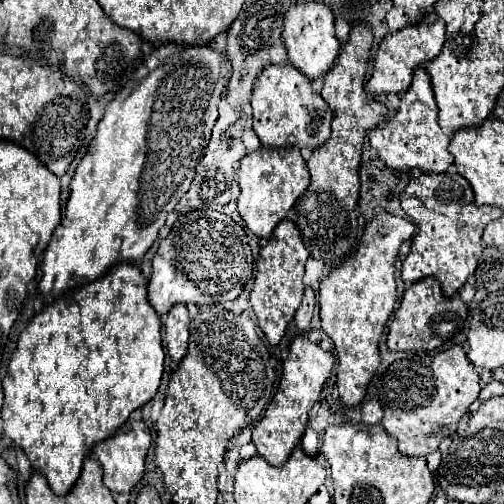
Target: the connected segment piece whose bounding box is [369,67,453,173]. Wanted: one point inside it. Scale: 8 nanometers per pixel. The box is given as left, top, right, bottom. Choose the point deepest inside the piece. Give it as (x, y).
(412, 138)

